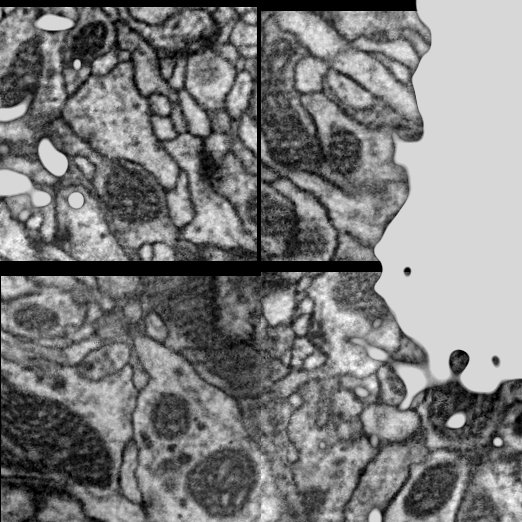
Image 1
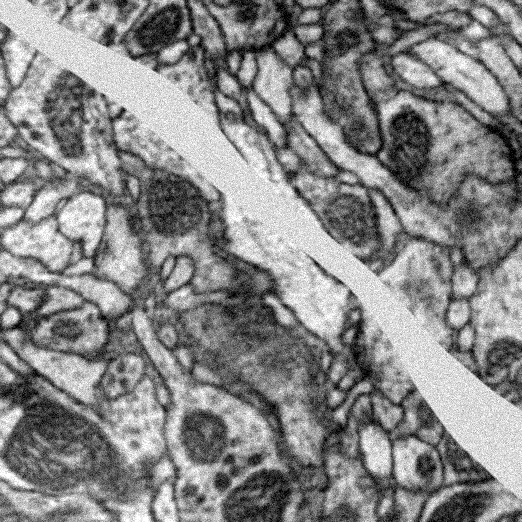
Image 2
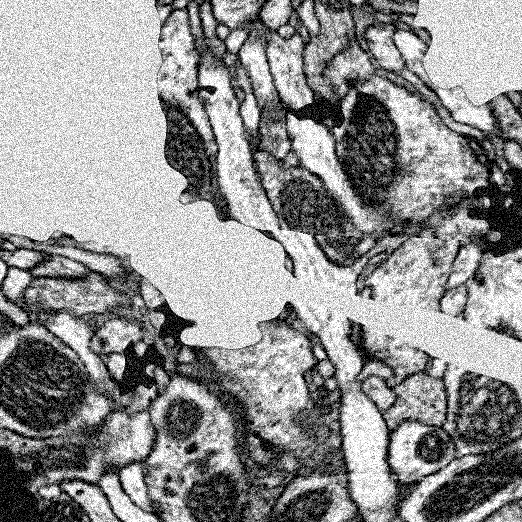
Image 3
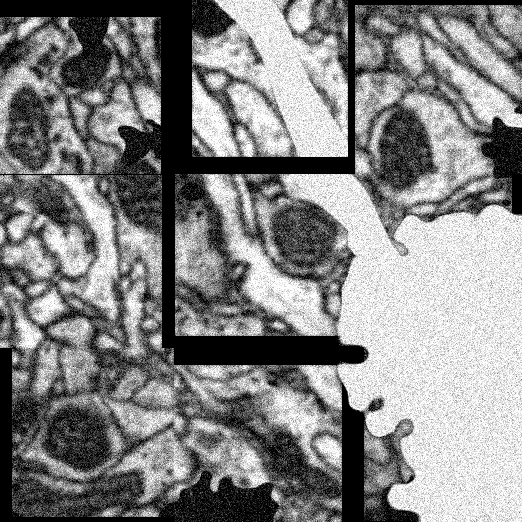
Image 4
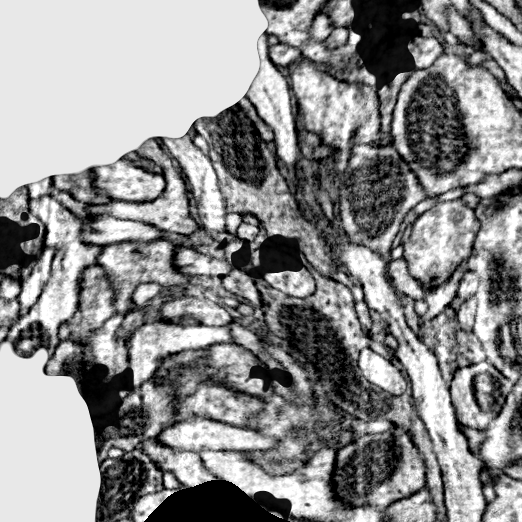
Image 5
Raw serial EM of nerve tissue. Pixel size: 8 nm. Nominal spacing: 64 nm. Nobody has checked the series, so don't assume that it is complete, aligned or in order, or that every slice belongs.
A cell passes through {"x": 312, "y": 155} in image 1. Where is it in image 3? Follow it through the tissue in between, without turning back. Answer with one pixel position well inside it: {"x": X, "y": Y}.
{"x": 332, "y": 8}

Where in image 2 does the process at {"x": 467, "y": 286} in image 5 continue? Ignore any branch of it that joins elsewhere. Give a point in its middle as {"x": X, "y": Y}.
{"x": 459, "y": 313}

